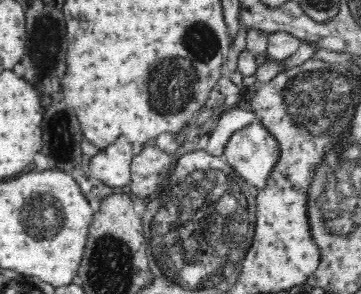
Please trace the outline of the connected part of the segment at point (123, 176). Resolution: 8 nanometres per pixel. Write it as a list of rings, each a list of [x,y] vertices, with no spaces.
[[[118,138],[112,146],[92,157],[87,166],[90,174],[106,186],[126,186],[131,180],[130,166],[134,158],[132,144],[126,138]]]

